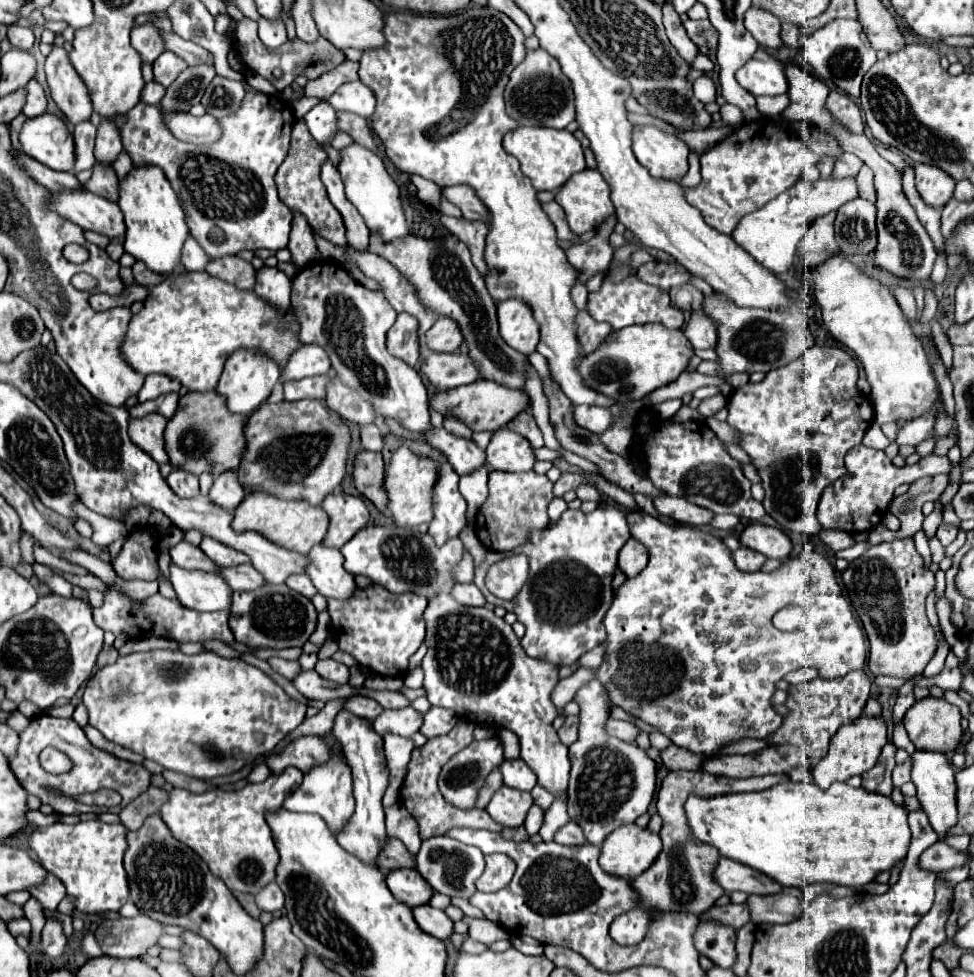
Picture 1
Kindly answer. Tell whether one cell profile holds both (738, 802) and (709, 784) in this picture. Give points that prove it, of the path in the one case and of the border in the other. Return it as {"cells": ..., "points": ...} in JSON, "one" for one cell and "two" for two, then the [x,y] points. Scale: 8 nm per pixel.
{"cells":"two","points":[[686,816],[684,800],[687,800],[692,792],[702,796],[717,796],[729,793],[764,791],[774,786]]}

